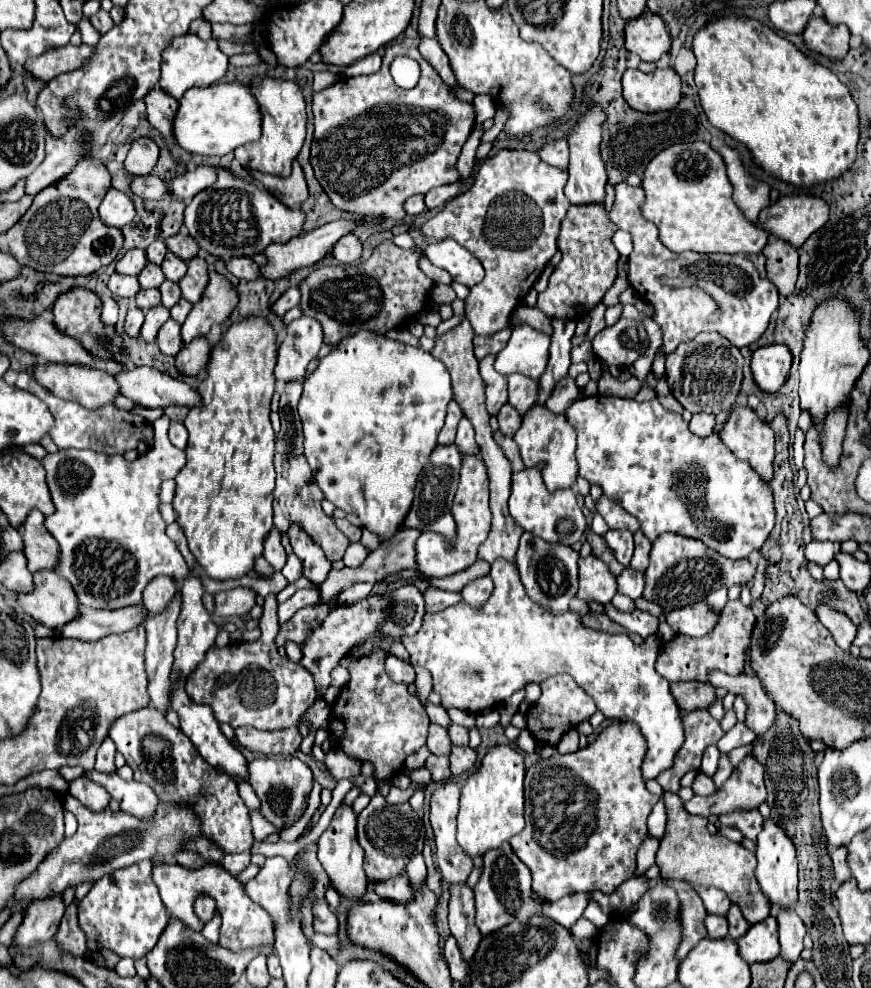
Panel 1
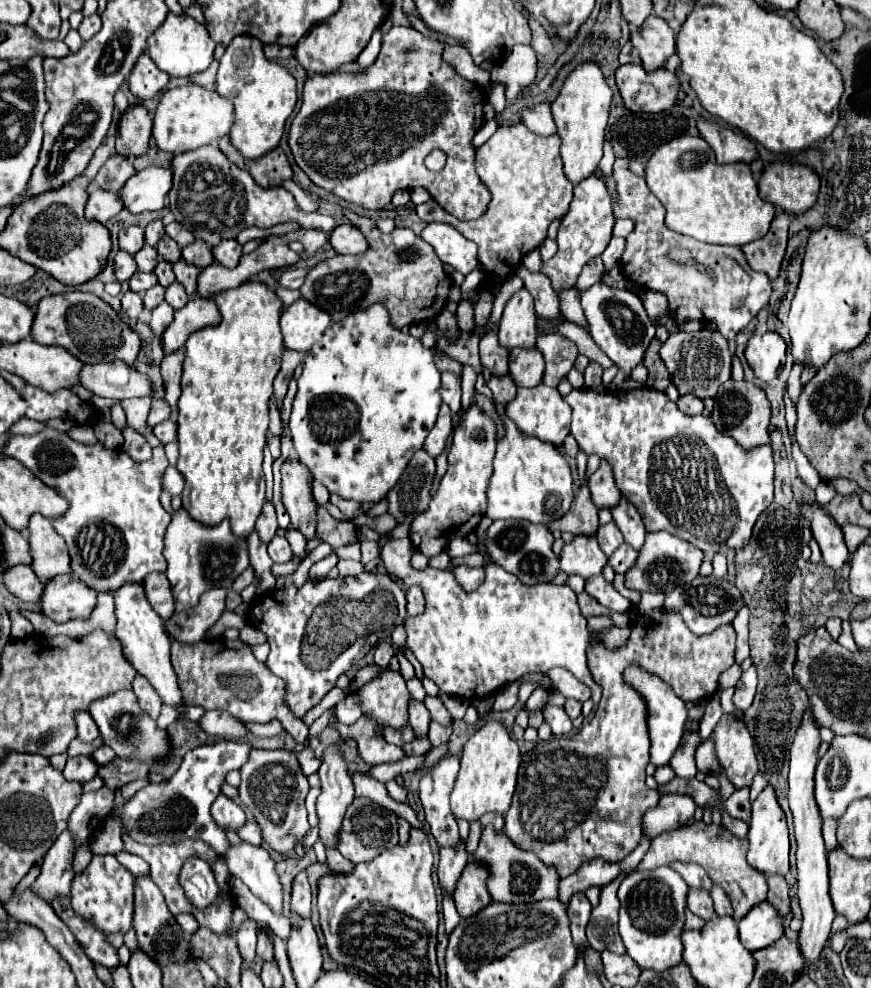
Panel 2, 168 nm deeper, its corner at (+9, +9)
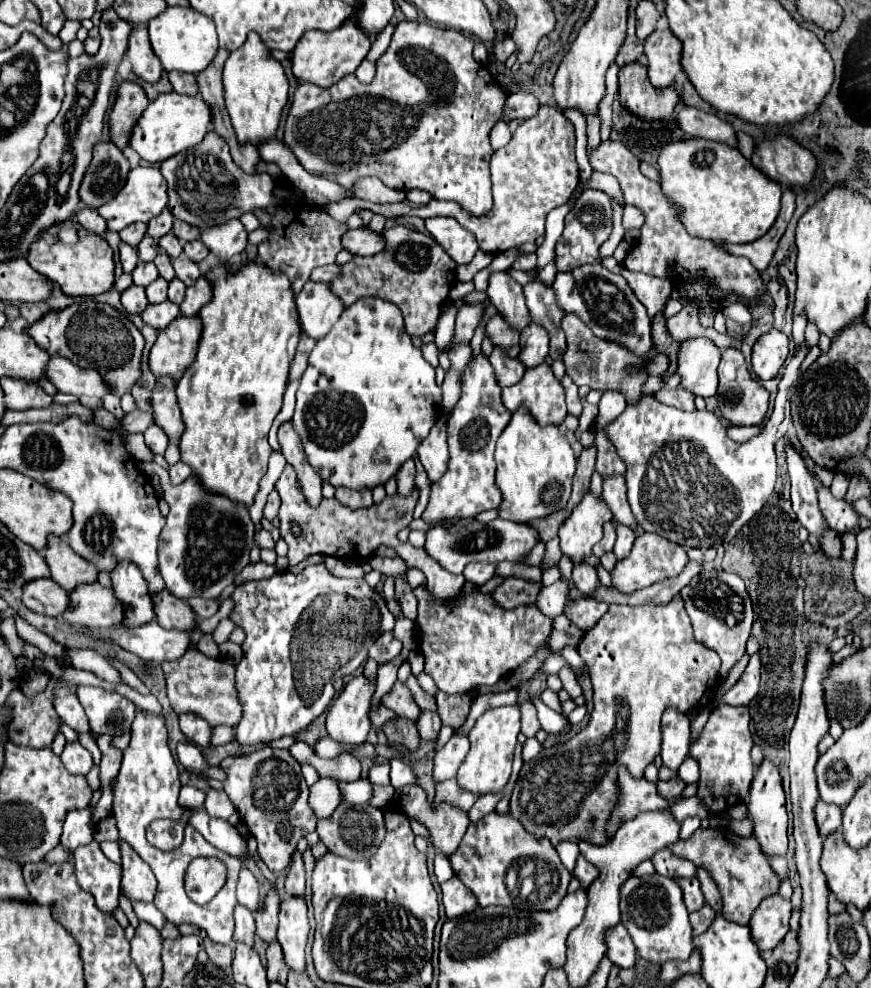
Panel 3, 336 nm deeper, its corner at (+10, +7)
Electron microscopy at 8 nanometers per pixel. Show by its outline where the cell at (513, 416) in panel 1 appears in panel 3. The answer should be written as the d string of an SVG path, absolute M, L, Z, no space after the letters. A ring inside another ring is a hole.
M497 345L493 347L493 353L489 355L489 361L495 369L497 381L501 387L509 387L517 381L521 381L523 373L525 373L525 365L519 359L513 359L505 353L505 349L497 349Z

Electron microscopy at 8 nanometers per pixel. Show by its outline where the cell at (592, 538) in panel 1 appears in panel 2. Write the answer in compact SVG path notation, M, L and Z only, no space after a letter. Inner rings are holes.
M586 481L582 483L580 491L576 493L576 499L570 507L570 511L550 523L550 529L558 529L558 531L568 531L572 535L596 535L598 529L598 509L594 509L594 503L590 499L590 491L586 487Z

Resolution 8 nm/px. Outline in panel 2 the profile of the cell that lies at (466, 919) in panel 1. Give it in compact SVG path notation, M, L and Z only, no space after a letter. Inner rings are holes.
M460 843L456 849L442 849L440 851L440 863L438 863L438 883L442 893L450 895L454 893L454 887L468 863L468 855L464 851L464 843Z

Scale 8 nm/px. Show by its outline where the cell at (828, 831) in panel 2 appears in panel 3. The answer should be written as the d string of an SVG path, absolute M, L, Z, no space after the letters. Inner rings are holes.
M821 799L817 801L817 805L815 805L815 819L817 819L817 827L819 827L821 837L827 837L831 831L841 827L841 813L843 813L841 807L825 803Z

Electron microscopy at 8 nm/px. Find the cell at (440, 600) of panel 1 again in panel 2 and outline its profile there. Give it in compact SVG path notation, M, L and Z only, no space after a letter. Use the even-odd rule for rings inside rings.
M412 585L408 591L406 591L406 597L408 597L408 605L406 605L406 609L408 609L408 615L420 615L426 607L426 599L424 599L424 595L422 595L422 589L418 587L418 585Z

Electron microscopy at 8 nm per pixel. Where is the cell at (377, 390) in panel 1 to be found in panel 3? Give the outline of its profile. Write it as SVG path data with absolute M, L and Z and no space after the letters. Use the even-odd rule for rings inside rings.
M363 297L361 301L355 301L341 313L335 327L325 337L321 337L321 341L317 341L313 353L309 355L309 365L301 377L301 385L297 391L297 407L295 407L295 415L293 415L293 425L295 425L295 431L301 435L301 441L303 441L305 453L307 453L307 461L313 465L313 469L317 469L317 473L321 475L323 481L329 481L333 487L373 489L381 483L387 483L387 479L391 475L395 475L397 469L401 467L401 461L407 461L417 451L419 443L429 435L429 429L435 425L437 417L441 417L441 411L443 411L441 409L441 387L435 383L435 369L423 359L421 351L411 343L411 337L405 331L399 307L381 297L379 299Z

